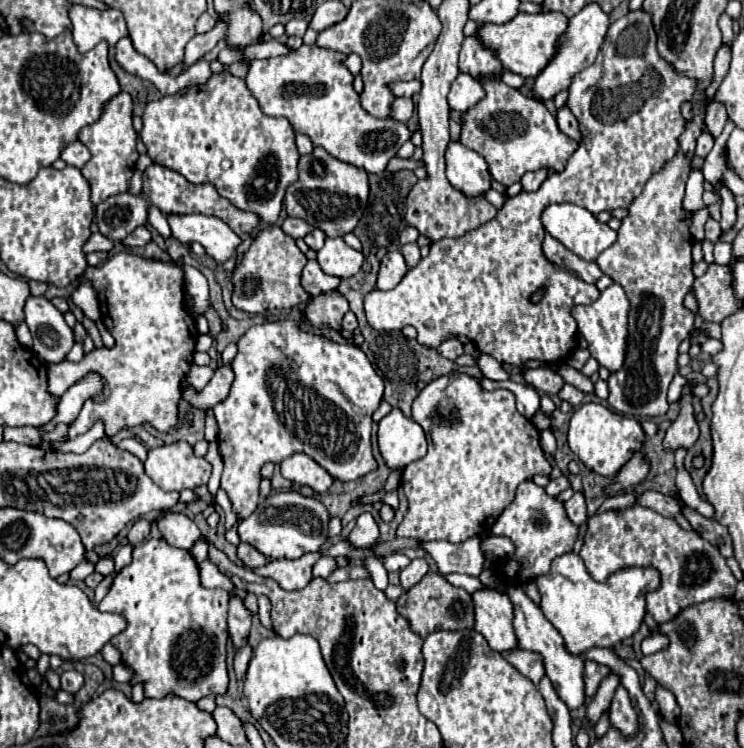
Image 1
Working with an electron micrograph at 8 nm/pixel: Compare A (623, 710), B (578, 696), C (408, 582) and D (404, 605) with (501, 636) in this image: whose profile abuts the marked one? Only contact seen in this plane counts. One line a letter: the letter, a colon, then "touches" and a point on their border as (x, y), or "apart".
A: apart
B: touches (513, 619)
C: apart
D: touches (473, 610)

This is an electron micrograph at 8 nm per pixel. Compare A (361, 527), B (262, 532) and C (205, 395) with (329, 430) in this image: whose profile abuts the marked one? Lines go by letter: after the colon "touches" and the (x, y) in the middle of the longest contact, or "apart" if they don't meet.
A: apart
B: touches (251, 513)
C: touches (230, 386)

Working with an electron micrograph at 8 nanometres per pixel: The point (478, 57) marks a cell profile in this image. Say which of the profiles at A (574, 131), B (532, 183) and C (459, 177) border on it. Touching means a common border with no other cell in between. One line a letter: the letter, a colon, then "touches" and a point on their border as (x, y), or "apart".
A: touches (563, 132)
B: touches (534, 170)
C: touches (480, 155)

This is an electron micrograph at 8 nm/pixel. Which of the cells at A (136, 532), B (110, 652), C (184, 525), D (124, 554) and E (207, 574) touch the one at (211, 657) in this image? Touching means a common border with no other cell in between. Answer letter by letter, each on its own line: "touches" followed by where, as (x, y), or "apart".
A: touches (142, 542)
B: touches (118, 651)
C: touches (174, 546)
D: touches (129, 563)
E: touches (208, 587)

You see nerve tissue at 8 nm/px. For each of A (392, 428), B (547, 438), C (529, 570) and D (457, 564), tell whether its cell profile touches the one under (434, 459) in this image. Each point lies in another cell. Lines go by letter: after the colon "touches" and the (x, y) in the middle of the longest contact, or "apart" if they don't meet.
A: touches (425, 436)
B: touches (540, 443)
C: touches (510, 502)
D: touches (450, 541)

